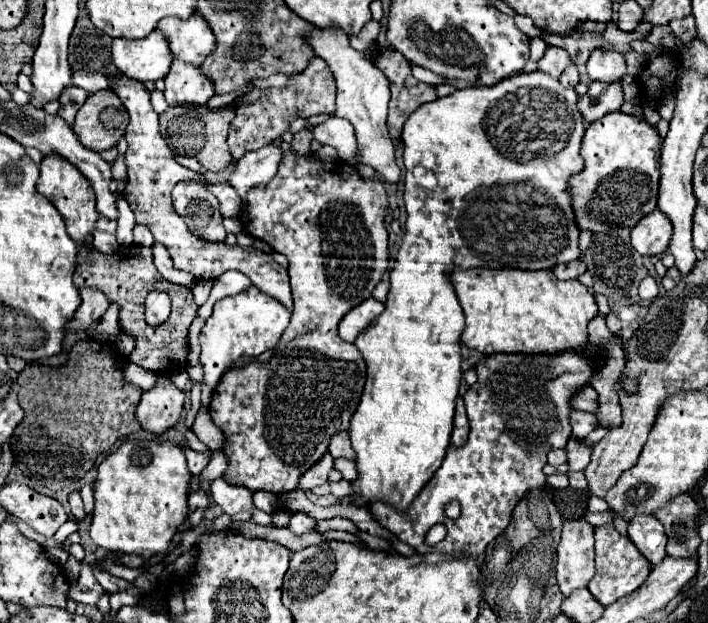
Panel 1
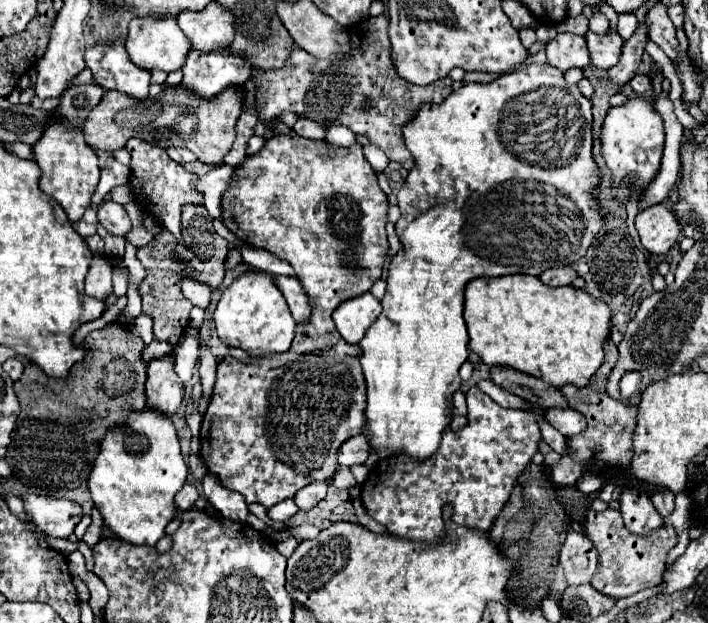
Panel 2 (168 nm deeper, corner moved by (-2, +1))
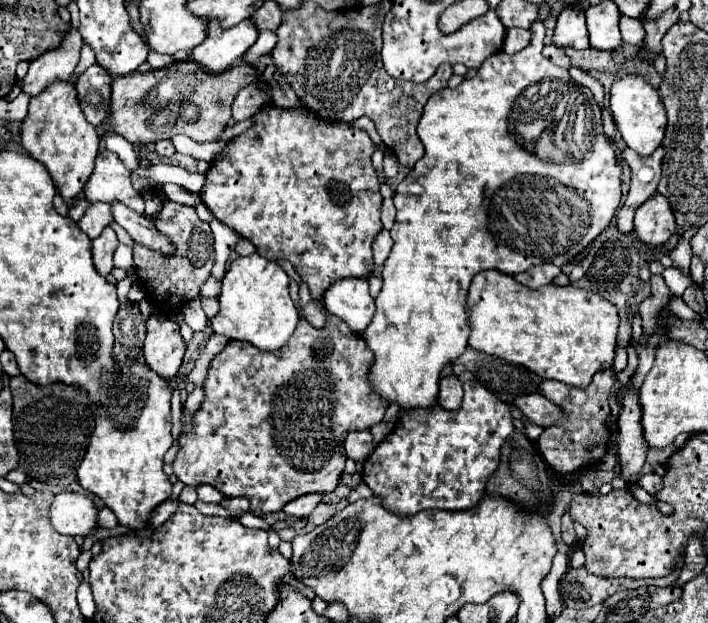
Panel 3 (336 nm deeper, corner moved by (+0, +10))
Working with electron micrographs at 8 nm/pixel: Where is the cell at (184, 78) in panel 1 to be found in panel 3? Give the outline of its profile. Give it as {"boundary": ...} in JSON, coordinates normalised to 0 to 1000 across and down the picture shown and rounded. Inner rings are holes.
{"boundary":[[[355,30],[340,34],[318,47],[312,34],[298,34],[292,63],[273,79],[273,98],[278,98],[295,117],[312,117],[338,101],[343,85],[363,66],[363,43]]]}

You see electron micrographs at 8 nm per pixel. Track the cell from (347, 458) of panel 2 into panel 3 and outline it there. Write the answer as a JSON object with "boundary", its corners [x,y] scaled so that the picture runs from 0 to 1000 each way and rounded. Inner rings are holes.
{"boundary":[[[499,692],[487,705],[490,734],[504,743],[513,743],[527,721],[530,721],[530,714],[527,714],[527,701],[521,692]]]}

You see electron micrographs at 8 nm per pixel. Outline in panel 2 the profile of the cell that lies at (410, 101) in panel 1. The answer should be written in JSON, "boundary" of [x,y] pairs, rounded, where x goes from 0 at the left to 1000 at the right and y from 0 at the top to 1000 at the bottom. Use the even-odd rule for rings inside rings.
{"boundary":[[[532,26],[510,39],[501,39],[496,45],[496,64],[504,64],[504,96],[490,100],[490,106],[473,106],[473,100],[448,96],[445,90],[417,74],[400,112],[374,116],[346,132],[343,180],[332,202],[335,222],[329,228],[329,238],[318,250],[318,263],[335,266],[343,260],[343,254],[349,254],[349,228],[357,218],[360,199],[383,196],[400,180],[417,180],[445,193],[453,202],[465,202],[473,196],[493,202],[501,215],[510,215],[524,231],[535,234],[549,257],[564,260],[569,270],[578,273],[583,254],[578,260],[578,241],[572,238],[566,205],[597,164],[612,164],[612,167],[626,164],[640,148],[637,144],[640,128],[623,125],[617,132],[609,132],[606,138],[589,138],[564,125],[552,93],[552,67],[547,45],[549,45],[547,26]],[[513,157],[524,157],[524,164],[530,164],[530,170],[524,170],[524,183],[507,183],[507,177],[501,177],[501,170],[507,170]]]}

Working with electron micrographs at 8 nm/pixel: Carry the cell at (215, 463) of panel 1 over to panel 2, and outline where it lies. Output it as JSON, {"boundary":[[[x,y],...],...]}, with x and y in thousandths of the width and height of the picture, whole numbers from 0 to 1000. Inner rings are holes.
{"boundary":[[[264,774],[264,777],[256,783],[256,790],[250,793],[250,812],[253,812],[253,819],[267,819],[267,812],[278,803],[278,799],[275,799],[275,790],[278,790],[275,774]]]}

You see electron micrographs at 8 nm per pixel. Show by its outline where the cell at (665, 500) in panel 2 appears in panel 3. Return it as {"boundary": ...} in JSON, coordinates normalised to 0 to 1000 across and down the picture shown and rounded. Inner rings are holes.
{"boundary":[[[914,759],[908,766],[903,766],[903,778],[914,788],[914,791],[928,791],[928,785],[934,785],[934,766],[925,759]]]}

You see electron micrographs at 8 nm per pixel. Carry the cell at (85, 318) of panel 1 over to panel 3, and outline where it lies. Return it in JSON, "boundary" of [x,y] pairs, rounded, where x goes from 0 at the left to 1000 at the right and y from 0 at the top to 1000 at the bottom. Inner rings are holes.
{"boundary":[[[157,364],[145,368],[145,374],[131,387],[131,419],[145,445],[151,445],[160,432],[160,406],[165,400],[165,390],[165,377]]]}

